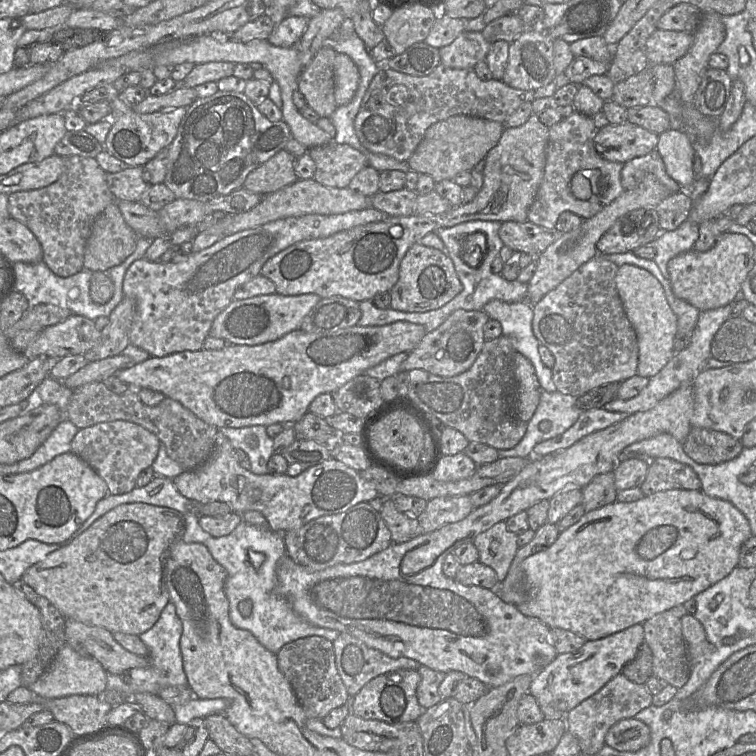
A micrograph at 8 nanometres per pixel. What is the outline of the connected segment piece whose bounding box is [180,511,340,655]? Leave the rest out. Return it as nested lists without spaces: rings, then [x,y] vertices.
[[[197,511],[184,515],[184,528],[180,540],[200,543],[207,547],[213,559],[225,568],[227,578],[225,594],[229,602],[229,618],[232,624],[247,630],[275,655],[287,643],[309,637],[321,636],[333,642],[339,631],[317,627],[294,612],[289,601],[277,591],[276,569],[286,555],[283,535],[271,529],[260,529],[244,520],[228,535],[213,537],[199,525]]]

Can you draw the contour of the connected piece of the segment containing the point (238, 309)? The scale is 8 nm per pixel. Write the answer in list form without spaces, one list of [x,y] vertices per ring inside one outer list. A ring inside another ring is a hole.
[[[275,293],[233,300],[214,319],[209,336],[236,345],[253,346],[274,341],[291,331],[299,330],[304,317],[321,299],[320,296],[312,293],[293,296]]]

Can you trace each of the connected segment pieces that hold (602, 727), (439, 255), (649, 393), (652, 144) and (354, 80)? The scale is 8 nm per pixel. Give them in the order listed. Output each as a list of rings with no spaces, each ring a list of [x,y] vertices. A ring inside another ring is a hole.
[[[619,673],[599,691],[569,711],[566,731],[578,740],[582,753],[595,755],[605,745],[605,735],[609,728],[622,719],[633,718],[638,712],[652,704],[652,698],[653,695],[645,684],[636,684]]]
[[[415,243],[401,260],[398,281],[389,291],[390,308],[411,313],[436,310],[451,301],[462,289],[453,261],[446,252]]]
[[[729,304],[716,309],[699,312],[690,344],[684,350],[675,352],[668,363],[656,375],[649,378],[647,386],[637,396],[629,400],[616,398],[606,403],[603,408],[609,412],[623,412],[627,414],[647,411],[678,389],[682,383],[693,382],[694,378],[705,368],[707,361],[712,357],[711,342],[720,326],[731,317],[731,307],[732,304]]]
[[[627,121],[600,128],[594,147],[603,159],[624,164],[655,150],[658,140],[656,133]]]
[[[337,53],[334,60],[334,97],[337,106],[351,101],[359,83],[359,72],[349,56]]]

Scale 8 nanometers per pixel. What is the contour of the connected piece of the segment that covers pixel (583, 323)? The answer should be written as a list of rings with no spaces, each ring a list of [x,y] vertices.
[[[596,255],[532,306],[533,333],[554,356],[552,379],[557,391],[562,394],[578,398],[594,388],[621,383],[637,374],[638,339],[617,291],[615,277],[618,269],[615,263]]]

